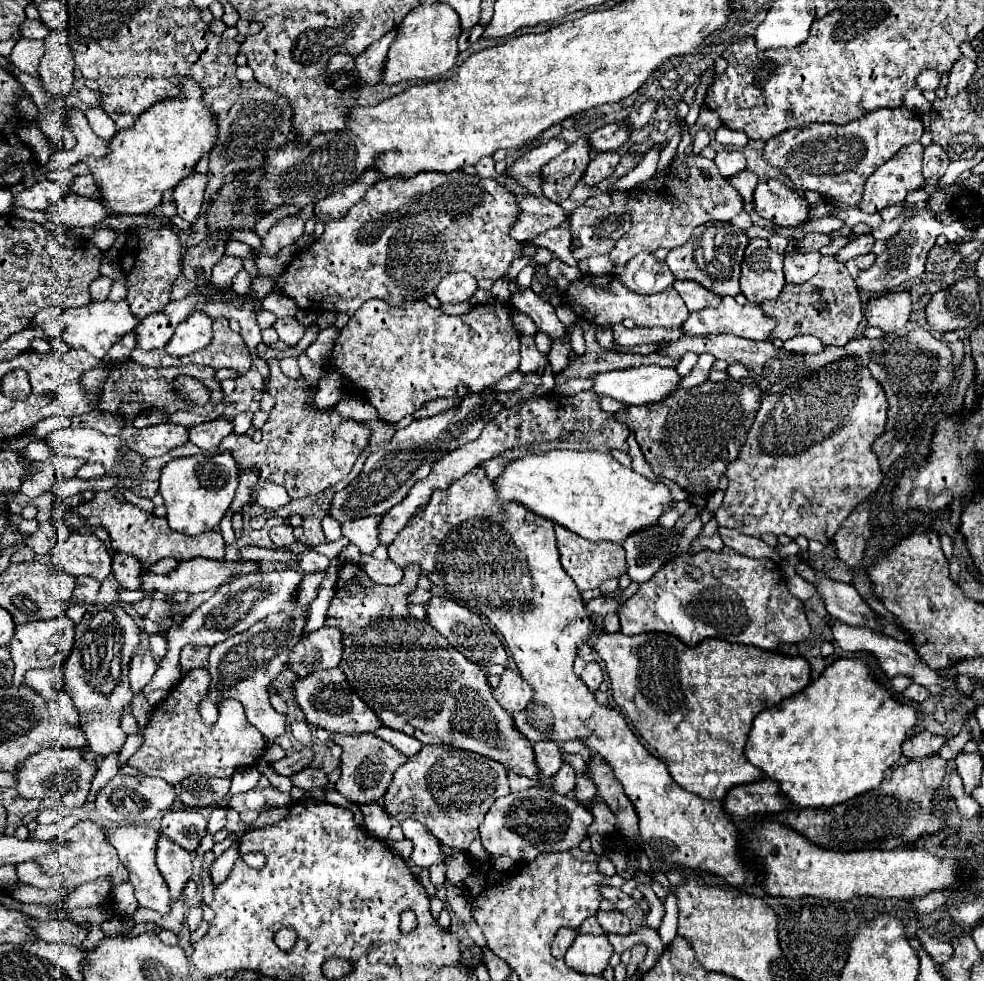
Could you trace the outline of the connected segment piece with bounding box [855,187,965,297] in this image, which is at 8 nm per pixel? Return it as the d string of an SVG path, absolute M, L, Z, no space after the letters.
M919 187L919 189L913 189L913 193L907 193L905 197L905 211L907 215L911 215L903 225L901 229L887 239L887 249L877 255L877 261L873 263L871 269L865 269L865 273L859 273L859 277L855 279L855 285L857 289L865 291L869 297L883 297L883 295L889 295L893 293L901 283L905 281L911 281L911 279L917 279L923 275L925 271L925 263L927 263L927 255L931 251L931 247L935 245L935 239L939 235L945 235L947 241L957 241L965 235L965 227L955 221L955 225L943 225L935 219L935 213L927 209L927 201L929 201L929 193Z

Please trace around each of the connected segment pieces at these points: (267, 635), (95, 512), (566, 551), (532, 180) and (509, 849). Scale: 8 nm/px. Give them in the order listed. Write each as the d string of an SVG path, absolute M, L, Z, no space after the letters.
M325 573L303 575L301 585L297 587L297 597L295 597L297 613L269 615L269 617L265 617L265 621L259 621L257 625L253 625L249 631L239 633L237 637L229 637L229 641L223 641L221 645L211 647L211 653L209 653L211 689L199 705L199 713L205 723L213 725L217 721L217 703L227 697L233 697L243 703L249 723L253 727L257 727L265 739L275 739L285 733L286 716L277 713L271 707L267 687L283 671L289 649L293 649L293 645L297 645L297 641L303 637L303 629L307 625L311 603L317 597L323 579L325 579Z
M97 491L91 501L79 503L71 511L85 519L83 527L75 529L77 533L93 533L95 527L103 527L109 533L113 553L127 553L127 555L137 557L143 573L147 571L149 565L153 565L165 557L173 557L177 561L187 561L193 557L207 557L207 559L215 559L215 561L225 559L225 543L223 543L221 533L209 531L209 533L201 533L197 537L181 535L181 533L169 529L165 519L159 519L153 513L147 513L147 511L127 503L125 499L117 499L111 491Z
M555 525L555 535L557 535L557 549L561 555L561 565L569 573L569 577L575 581L579 591L587 589L597 589L603 581L607 579L617 579L623 573L627 573L627 563L625 563L625 551L619 543L609 543L609 541L587 541L579 537L577 533Z
M549 139L545 145L523 153L513 165L505 169L507 177L515 179L521 187L525 187L533 195L541 195L541 167L549 163L553 157L563 153L567 143L563 139Z
M537 785L497 799L479 825L479 835L489 855L509 855L521 863L523 857L537 857L541 847L551 847L551 853L579 847L581 841L587 839L587 829L591 823L593 813L577 799Z

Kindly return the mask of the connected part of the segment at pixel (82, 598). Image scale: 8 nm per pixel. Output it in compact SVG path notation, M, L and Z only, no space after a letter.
M79 577L77 579L77 587L73 591L73 599L77 603L89 603L89 605L93 605L99 587L101 587L101 583L93 581L93 577Z

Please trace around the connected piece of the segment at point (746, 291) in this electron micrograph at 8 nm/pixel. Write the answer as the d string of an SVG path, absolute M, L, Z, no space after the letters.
M751 239L741 265L741 293L751 303L763 303L777 299L783 285L783 255L771 251L767 239Z

